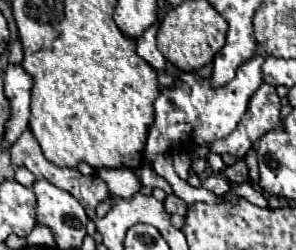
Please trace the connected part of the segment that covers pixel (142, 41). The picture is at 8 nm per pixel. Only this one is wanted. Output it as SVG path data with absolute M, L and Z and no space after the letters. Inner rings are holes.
M153 24L137 42L137 54L147 60L155 70L163 70L165 68L165 58L163 54L157 50L155 46L155 34L157 34L157 24Z

